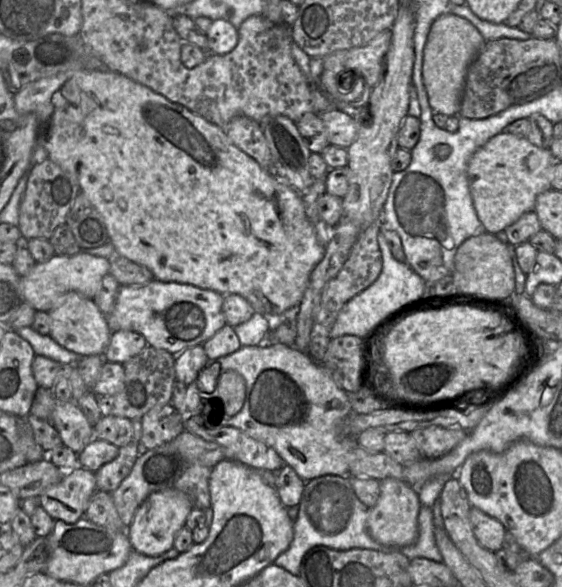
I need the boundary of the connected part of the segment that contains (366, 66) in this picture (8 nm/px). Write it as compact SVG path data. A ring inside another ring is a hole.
M383 30L363 46L338 50L324 56L323 71L319 80L321 89L332 99L332 93L337 93L337 86L339 88L340 85L344 88L340 82L340 74L344 74L346 71L348 71L348 77L352 77L350 75L355 73L361 78L356 75L353 77L355 79L361 79L363 87L366 84L373 89L380 80L384 57L389 49L391 37L391 30Z

